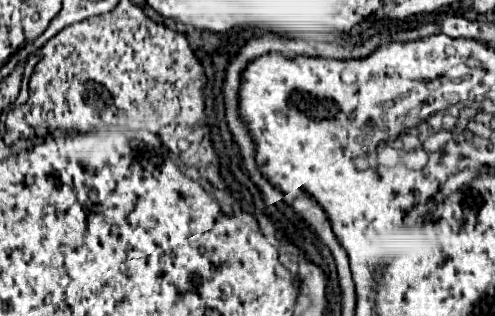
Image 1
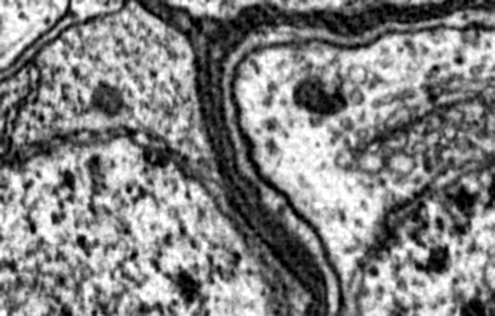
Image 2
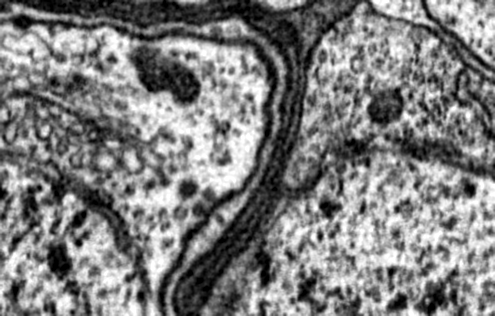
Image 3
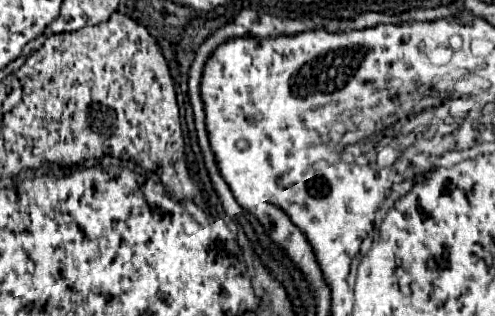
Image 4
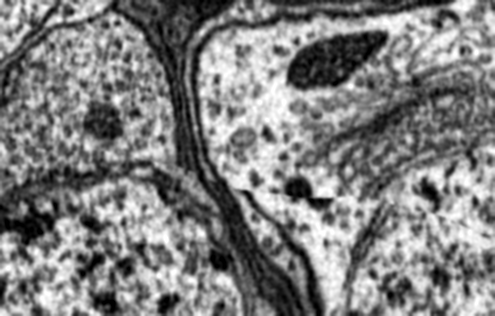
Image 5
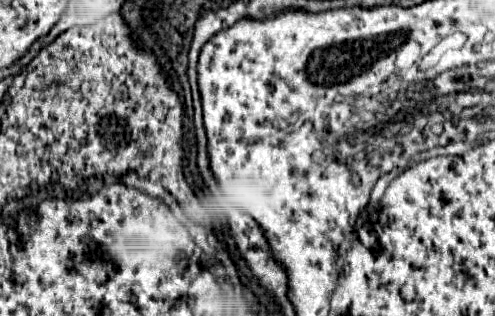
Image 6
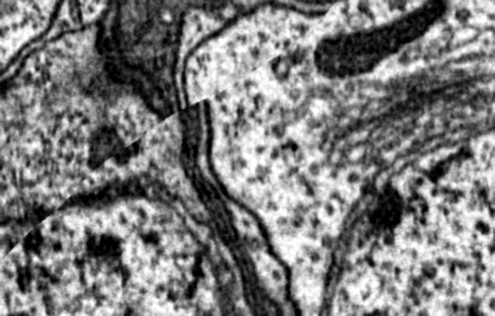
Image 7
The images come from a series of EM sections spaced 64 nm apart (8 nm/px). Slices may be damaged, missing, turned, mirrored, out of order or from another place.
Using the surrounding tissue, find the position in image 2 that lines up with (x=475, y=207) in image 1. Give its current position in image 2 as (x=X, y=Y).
(x=467, y=211)

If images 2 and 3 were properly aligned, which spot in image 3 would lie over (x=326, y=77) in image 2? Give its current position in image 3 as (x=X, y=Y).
(x=168, y=77)

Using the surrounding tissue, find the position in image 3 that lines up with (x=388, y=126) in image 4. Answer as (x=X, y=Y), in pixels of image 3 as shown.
(x=96, y=121)

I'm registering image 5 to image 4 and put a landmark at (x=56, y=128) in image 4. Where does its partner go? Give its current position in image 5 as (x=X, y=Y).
(x=56, y=120)

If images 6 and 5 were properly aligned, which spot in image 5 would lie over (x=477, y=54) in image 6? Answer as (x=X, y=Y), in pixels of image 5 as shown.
(x=467, y=51)

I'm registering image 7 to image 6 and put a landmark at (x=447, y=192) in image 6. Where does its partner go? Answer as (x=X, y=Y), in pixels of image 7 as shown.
(x=455, y=185)

